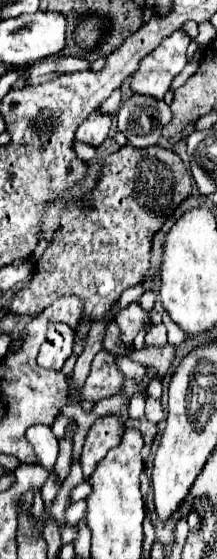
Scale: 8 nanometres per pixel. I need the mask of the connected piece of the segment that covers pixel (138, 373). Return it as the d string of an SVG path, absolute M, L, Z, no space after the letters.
M120 358L118 360L118 368L124 370L124 374L128 374L128 378L134 378L134 380L140 380L142 376L148 374L148 368L130 360L130 358Z

